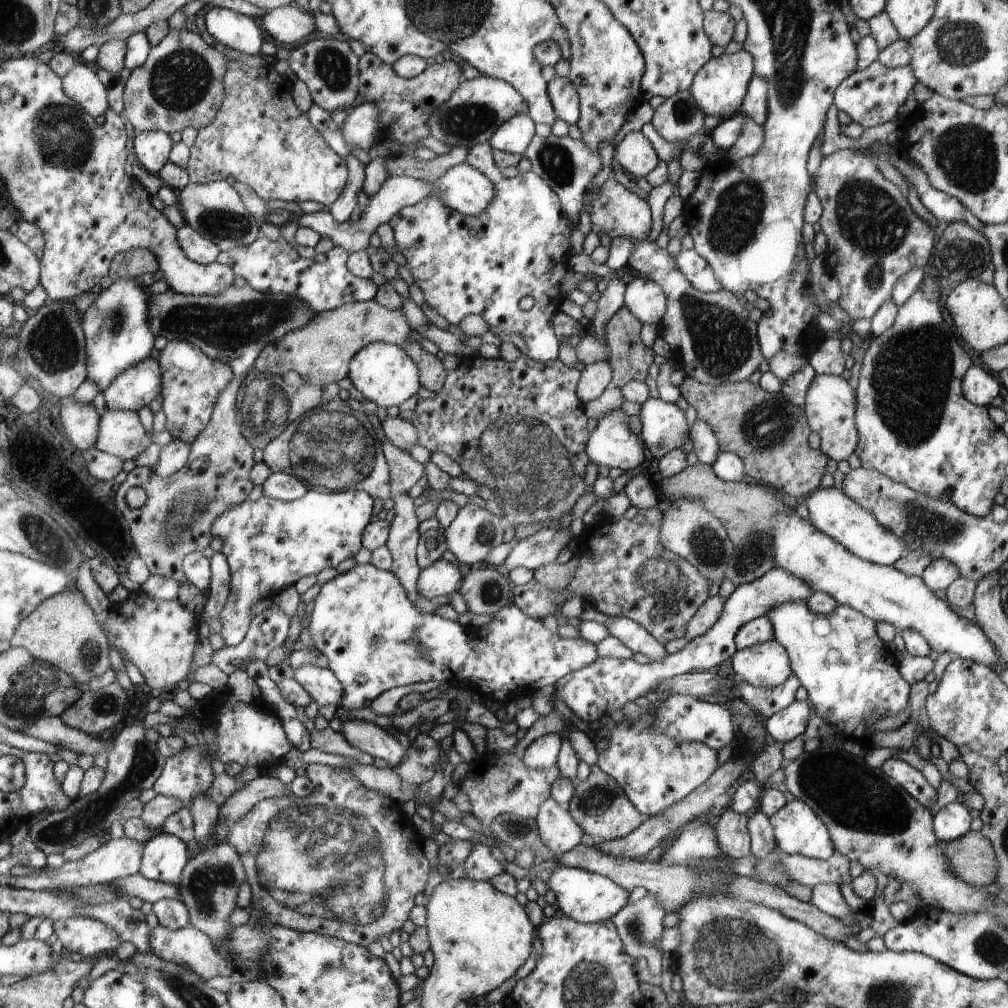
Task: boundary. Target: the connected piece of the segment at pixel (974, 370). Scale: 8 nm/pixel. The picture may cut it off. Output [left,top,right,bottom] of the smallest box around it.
[961,364,1000,407]

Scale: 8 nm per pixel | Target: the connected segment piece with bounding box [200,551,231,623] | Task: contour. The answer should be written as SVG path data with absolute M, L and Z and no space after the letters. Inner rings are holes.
M216 551L209 561L211 566L210 593L200 614L203 621L207 623L211 618L220 619L220 613L231 591L231 572L226 557L220 551Z

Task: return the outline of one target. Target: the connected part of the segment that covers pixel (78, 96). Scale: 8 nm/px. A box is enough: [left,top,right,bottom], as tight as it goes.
[63,60,109,119]

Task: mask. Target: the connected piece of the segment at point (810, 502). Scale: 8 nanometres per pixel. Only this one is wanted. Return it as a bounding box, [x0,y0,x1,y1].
[806,486,910,567]

